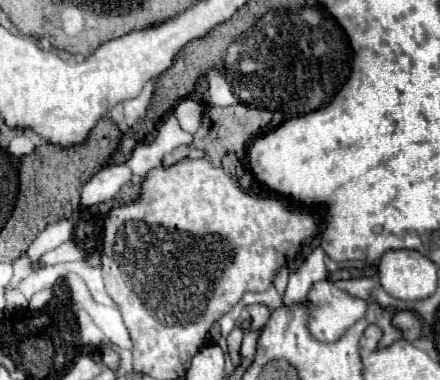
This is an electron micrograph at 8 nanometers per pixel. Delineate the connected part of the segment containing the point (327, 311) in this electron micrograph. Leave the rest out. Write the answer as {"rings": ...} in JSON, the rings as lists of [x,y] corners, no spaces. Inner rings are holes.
{"rings":[[[331,281],[313,283],[305,301],[309,307],[309,333],[323,343],[343,337],[343,333],[359,321],[369,307],[367,299],[353,297]]]}

